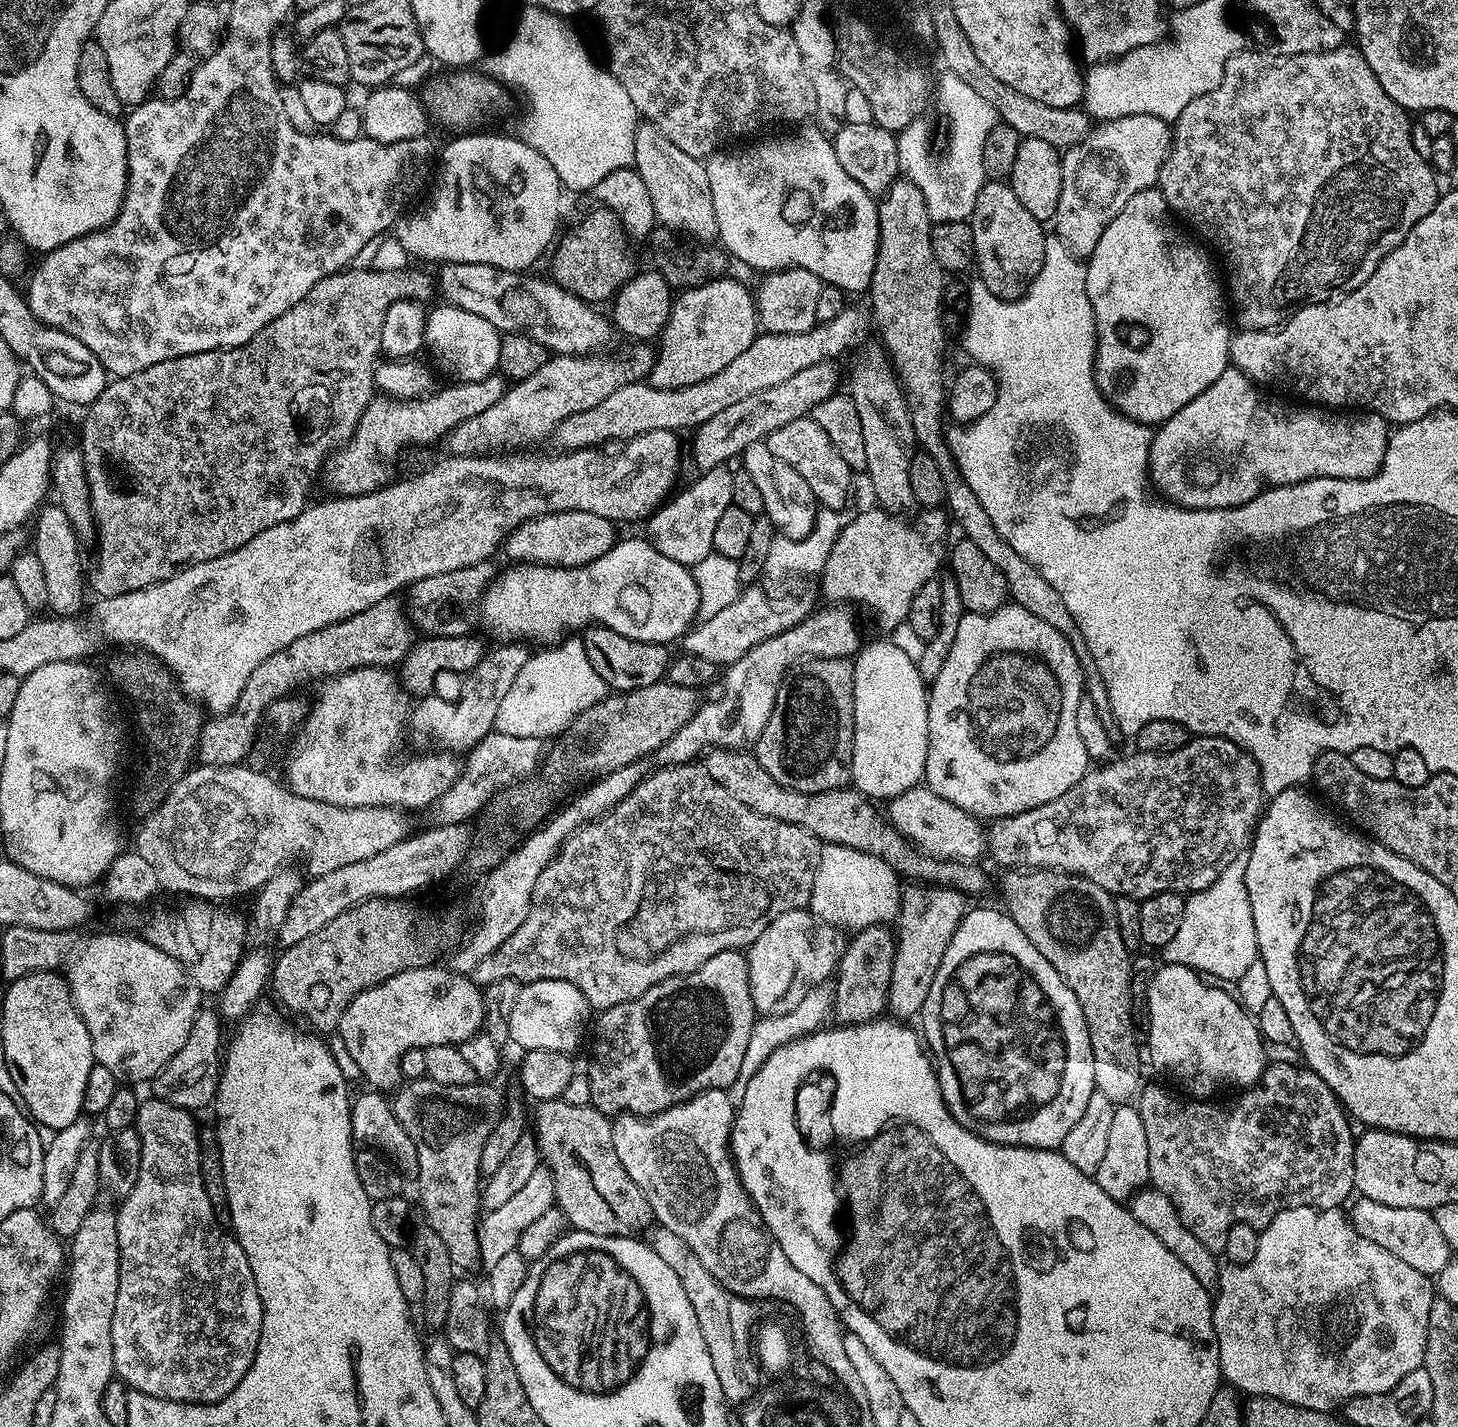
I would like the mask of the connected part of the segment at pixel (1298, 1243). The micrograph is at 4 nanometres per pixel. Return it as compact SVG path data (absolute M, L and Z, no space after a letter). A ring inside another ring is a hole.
M1281 1208L1280 1213L1273 1218L1266 1227L1260 1232L1260 1241L1258 1242L1258 1254L1254 1254L1254 1258L1249 1264L1233 1264L1225 1263L1220 1269L1220 1279L1214 1289L1214 1303L1212 1305L1212 1321L1216 1327L1216 1337L1220 1346L1220 1370L1223 1379L1227 1381L1231 1387L1239 1390L1241 1393L1247 1394L1249 1397L1258 1395L1269 1395L1273 1398L1282 1398L1286 1402L1294 1403L1295 1406L1309 1407L1310 1410L1329 1411L1337 1406L1343 1405L1344 1401L1354 1398L1355 1396L1373 1396L1374 1394L1382 1394L1389 1392L1394 1386L1398 1386L1398 1382L1402 1382L1402 1378L1406 1378L1406 1374L1421 1371L1424 1355L1426 1354L1426 1346L1428 1345L1428 1327L1430 1326L1430 1306L1434 1299L1434 1284L1429 1277L1422 1275L1418 1270L1414 1270L1414 1266L1409 1266L1407 1262L1402 1262L1402 1258L1390 1254L1390 1250L1382 1250L1382 1246L1378 1246L1375 1242L1370 1242L1370 1238L1362 1238L1362 1234L1358 1234L1358 1230L1354 1230L1351 1219L1347 1215L1341 1213L1341 1209L1337 1208Z

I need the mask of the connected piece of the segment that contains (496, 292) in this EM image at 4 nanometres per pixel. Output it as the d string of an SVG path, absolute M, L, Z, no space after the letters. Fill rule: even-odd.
M445 263L438 276L438 288L449 296L453 305L472 311L488 319L504 334L527 334L548 349L549 353L561 356L573 354L596 354L612 340L614 325L607 315L595 312L591 303L567 292L551 279L535 280L525 275L521 284L508 292L509 277L498 274L497 269L486 264Z

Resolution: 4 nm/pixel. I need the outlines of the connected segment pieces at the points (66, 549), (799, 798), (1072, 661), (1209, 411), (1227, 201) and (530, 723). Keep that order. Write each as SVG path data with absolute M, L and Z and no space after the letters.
M59 502L45 503L35 513L36 530L30 534L30 548L38 556L46 577L49 600L47 607L57 617L71 617L80 608L86 592L86 564L80 561L78 529L70 522L66 510Z
M709 748L707 752L703 753L702 767L710 774L710 778L714 778L719 784L726 786L742 802L746 802L746 806L750 806L758 814L766 814L770 818L778 818L802 826L813 832L822 842L850 846L854 850L874 854L878 858L882 858L882 862L889 864L905 881L916 882L923 877L920 875L924 872L925 853L909 844L887 819L883 817L880 819L881 809L879 812L875 808L877 805L871 799L852 786L834 788L825 792L799 792L793 788L787 788L779 784L774 778L770 778L770 774L766 774L766 770L756 761L756 757L751 751L738 748Z
M1005 606L997 612L987 614L965 612L962 622L958 622L958 634L954 634L954 646L951 647L950 658L946 660L942 670L931 683L928 693L929 750L923 774L927 787L942 798L954 802L954 806L971 812L977 818L985 818L984 816L1003 818L1017 816L1020 812L1037 808L1046 802L1054 802L1058 794L1066 794L1070 786L1074 786L1083 778L1090 771L1090 763L1088 764L1090 750L1080 733L1080 706L1086 693L1084 693L1084 672L1080 669L1080 660L1076 657L1072 646L1074 644L1071 639L1022 607Z
M1230 366L1198 398L1194 398L1178 414L1174 414L1169 420L1155 431L1152 437L1152 448L1148 452L1148 467L1150 469L1150 480L1153 485L1160 487L1159 495L1167 498L1171 503L1178 504L1182 508L1237 508L1242 504L1248 504L1255 496L1267 492L1269 488L1280 488L1284 484L1297 484L1303 480L1313 480L1316 476L1333 476L1334 478L1350 478L1351 480L1362 480L1376 474L1384 456L1388 453L1388 437L1390 435L1389 421L1379 416L1376 412L1357 411L1355 414L1345 414L1340 410L1329 410L1323 406L1301 406L1296 404L1283 404L1280 400L1271 400L1267 391L1261 390L1256 381L1240 371L1235 366Z
M1348 47L1297 56L1269 54L1264 50L1238 51L1224 64L1222 82L1218 82L1214 90L1195 96L1186 110L1175 117L1172 149L1168 151L1168 157L1160 171L1158 187L1173 213L1177 217L1185 216L1209 240L1207 243L1225 256L1222 268L1226 273L1226 288L1230 293L1235 323L1240 323L1241 329L1277 327L1296 309L1304 308L1307 304L1321 303L1327 297L1324 296L1327 292L1347 294L1362 286L1362 282L1366 282L1366 278L1370 278L1370 274L1378 270L1386 254L1395 250L1411 228L1422 222L1422 218L1426 218L1430 210L1434 210L1436 201L1442 195L1441 189L1436 189L1438 176L1431 163L1425 156L1418 154L1418 150L1414 150L1413 121L1408 120L1409 113L1401 104L1394 102L1394 98L1390 98L1386 90L1382 90L1382 82L1378 82L1374 70L1370 70L1362 53L1355 47Z
M564 638L556 643L560 642L545 652L531 653L498 707L495 731L514 734L514 738L549 738L553 732L567 729L582 710L609 695L608 683L594 670L583 639Z

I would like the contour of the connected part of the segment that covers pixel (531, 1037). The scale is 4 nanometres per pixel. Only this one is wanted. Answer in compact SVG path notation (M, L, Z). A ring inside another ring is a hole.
M534 980L525 983L520 989L517 1001L514 1002L514 1008L509 1018L509 1041L516 1043L520 1050L533 1048L534 1050L554 1050L555 1052L575 1053L575 1048L579 1046L580 1039L584 1036L584 1027L589 1027L590 1009L588 1000L574 986L565 980Z

